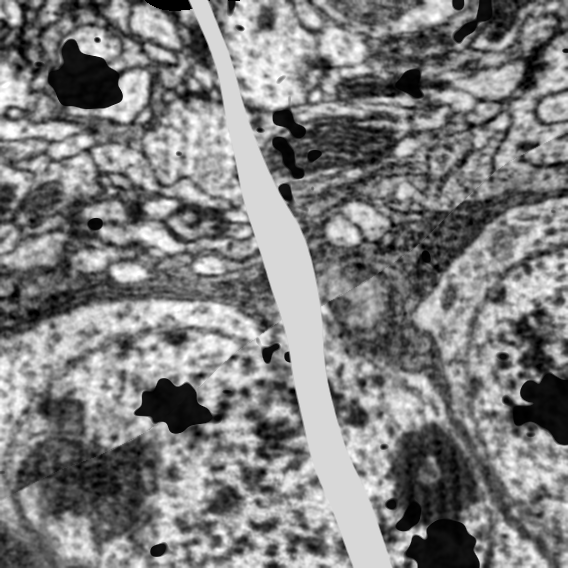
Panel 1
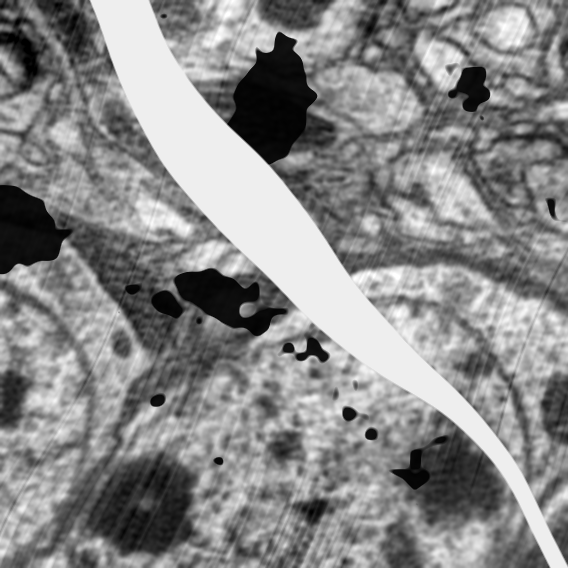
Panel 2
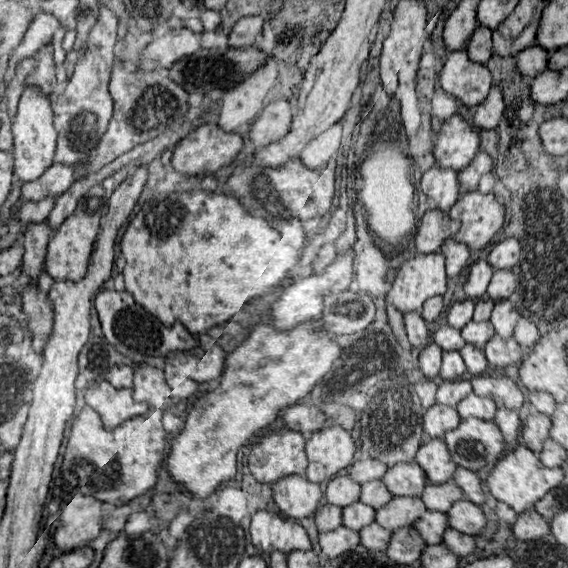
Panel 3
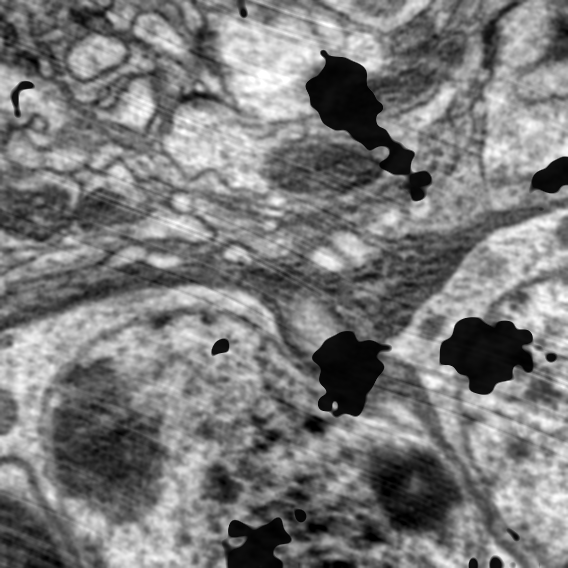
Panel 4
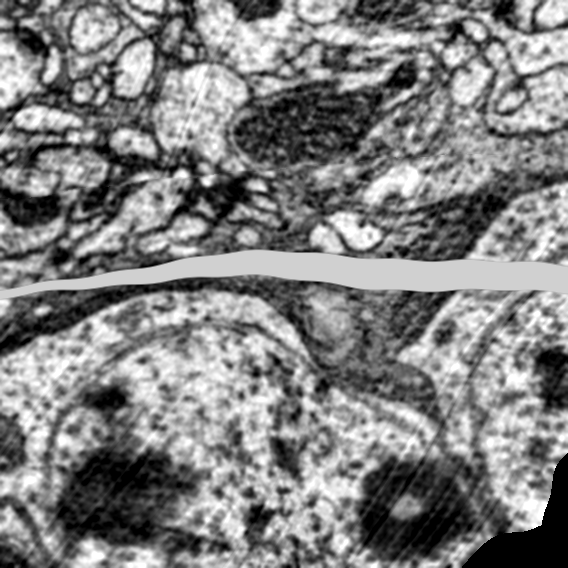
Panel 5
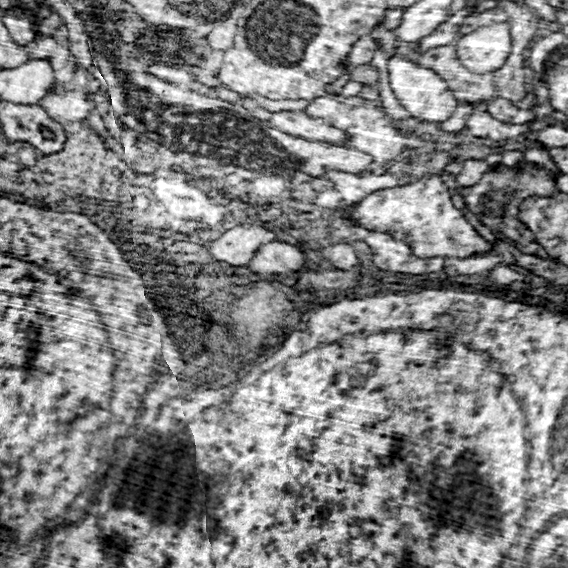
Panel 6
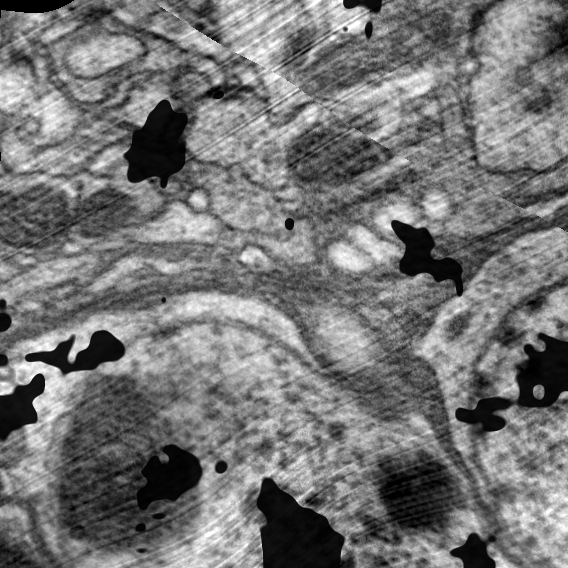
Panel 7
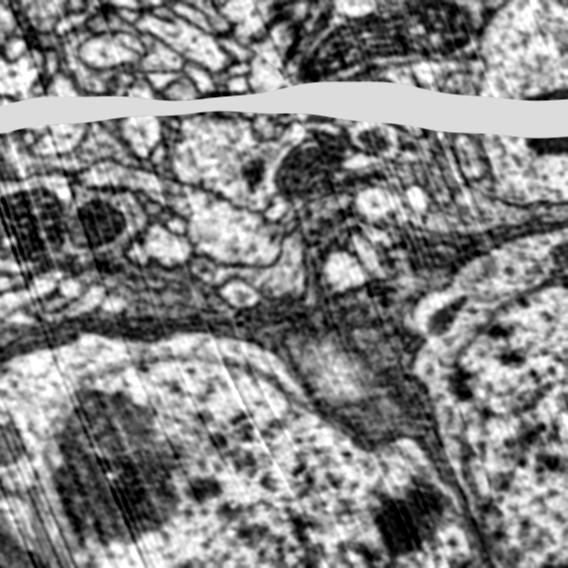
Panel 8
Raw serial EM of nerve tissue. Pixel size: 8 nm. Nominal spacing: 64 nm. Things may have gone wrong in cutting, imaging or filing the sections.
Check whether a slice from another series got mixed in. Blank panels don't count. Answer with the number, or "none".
3

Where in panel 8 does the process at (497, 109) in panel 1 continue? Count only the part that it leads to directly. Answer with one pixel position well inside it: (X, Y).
(471, 163)

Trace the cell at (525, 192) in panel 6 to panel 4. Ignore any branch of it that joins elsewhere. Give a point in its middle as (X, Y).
(107, 197)

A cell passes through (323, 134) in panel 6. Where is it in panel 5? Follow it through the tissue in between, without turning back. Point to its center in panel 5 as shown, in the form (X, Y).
(261, 86)

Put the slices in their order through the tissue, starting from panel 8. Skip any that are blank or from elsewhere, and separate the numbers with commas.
8, 7, 4, 1, 5, 2, 6

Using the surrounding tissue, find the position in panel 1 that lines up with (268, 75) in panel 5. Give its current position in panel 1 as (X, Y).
(296, 105)

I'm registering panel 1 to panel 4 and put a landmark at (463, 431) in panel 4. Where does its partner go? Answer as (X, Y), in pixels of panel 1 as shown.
(469, 403)

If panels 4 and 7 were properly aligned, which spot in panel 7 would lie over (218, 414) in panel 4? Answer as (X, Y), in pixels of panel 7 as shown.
(245, 437)

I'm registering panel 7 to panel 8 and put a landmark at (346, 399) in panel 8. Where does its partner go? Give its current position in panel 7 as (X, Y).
(362, 372)

